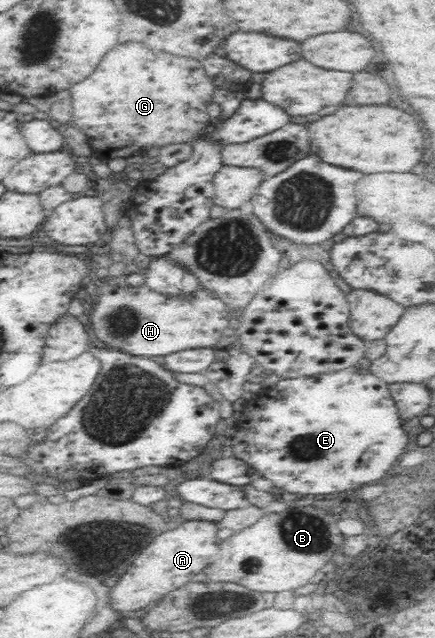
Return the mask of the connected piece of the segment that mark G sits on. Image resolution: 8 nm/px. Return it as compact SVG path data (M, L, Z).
M129 41L112 48L96 70L82 82L70 88L72 92L71 124L86 135L91 148L91 162L95 159L123 159L150 146L184 144L198 139L212 120L206 107L214 98L213 84L202 69L201 60L184 55L182 51L153 48L146 42Z

